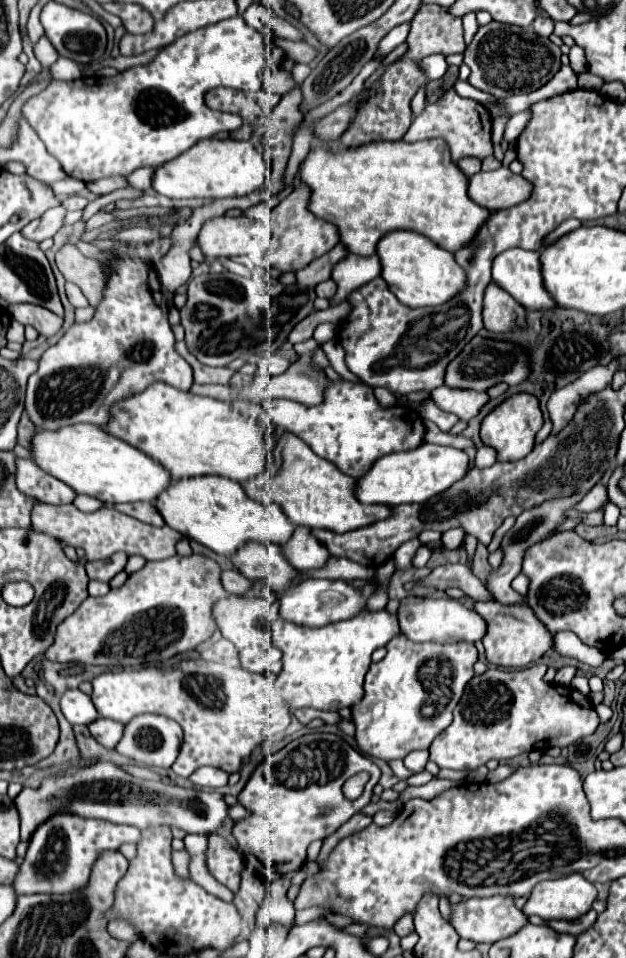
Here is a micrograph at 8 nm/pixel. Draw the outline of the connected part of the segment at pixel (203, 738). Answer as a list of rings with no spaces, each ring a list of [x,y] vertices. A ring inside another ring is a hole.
[[[181,660],[171,668],[127,668],[121,672],[103,672],[93,678],[91,700],[101,718],[111,718],[121,724],[127,724],[131,718],[139,714],[161,714],[175,720],[183,728],[183,744],[171,770],[183,778],[189,778],[199,766],[213,766],[227,774],[239,772],[243,760],[261,742],[273,740],[291,722],[289,710],[277,696],[273,684],[263,674],[253,674],[243,668],[233,668],[227,664],[205,660]]]

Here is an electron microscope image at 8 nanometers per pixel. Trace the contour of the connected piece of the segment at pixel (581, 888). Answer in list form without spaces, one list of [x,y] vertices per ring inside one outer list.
[[[571,874],[537,884],[523,912],[539,914],[545,920],[575,920],[591,910],[595,898],[595,886],[581,874]]]

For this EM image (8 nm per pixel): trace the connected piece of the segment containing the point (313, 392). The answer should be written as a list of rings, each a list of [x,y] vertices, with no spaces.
[[[307,340],[301,344],[295,344],[295,352],[299,354],[299,360],[295,364],[289,366],[289,370],[281,376],[255,376],[255,380],[247,386],[243,386],[241,390],[231,388],[231,386],[221,386],[221,384],[193,384],[191,392],[199,394],[199,396],[209,396],[209,398],[217,398],[217,400],[231,400],[231,398],[245,398],[251,402],[263,402],[267,398],[289,398],[307,406],[315,406],[321,404],[325,398],[325,386],[327,386],[327,376],[321,368],[317,368],[317,364],[313,362],[313,352],[317,350],[317,342],[315,340]]]

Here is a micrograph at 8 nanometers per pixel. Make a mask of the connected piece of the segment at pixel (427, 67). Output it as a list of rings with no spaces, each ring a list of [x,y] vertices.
[[[431,54],[431,56],[421,60],[421,68],[429,76],[429,80],[437,80],[437,78],[441,78],[447,72],[445,56],[443,54]]]

